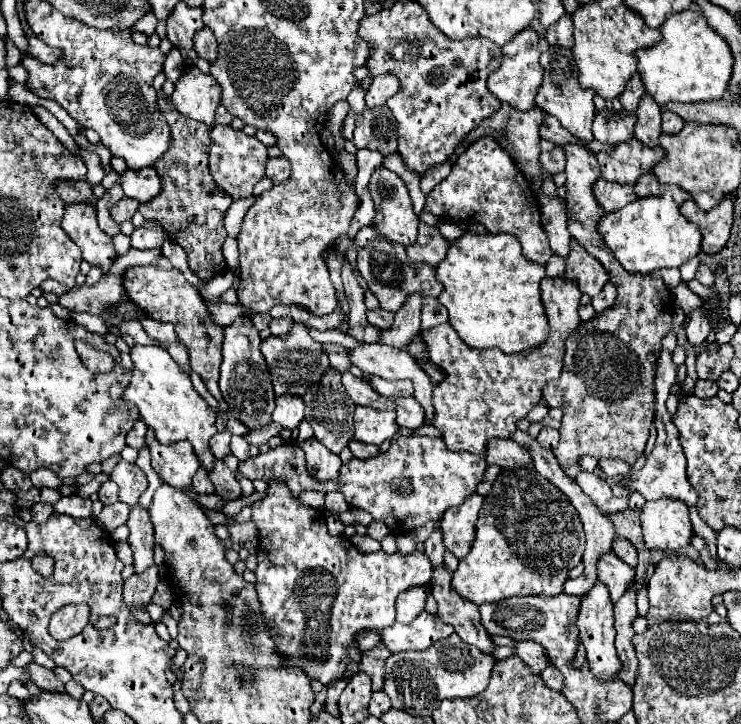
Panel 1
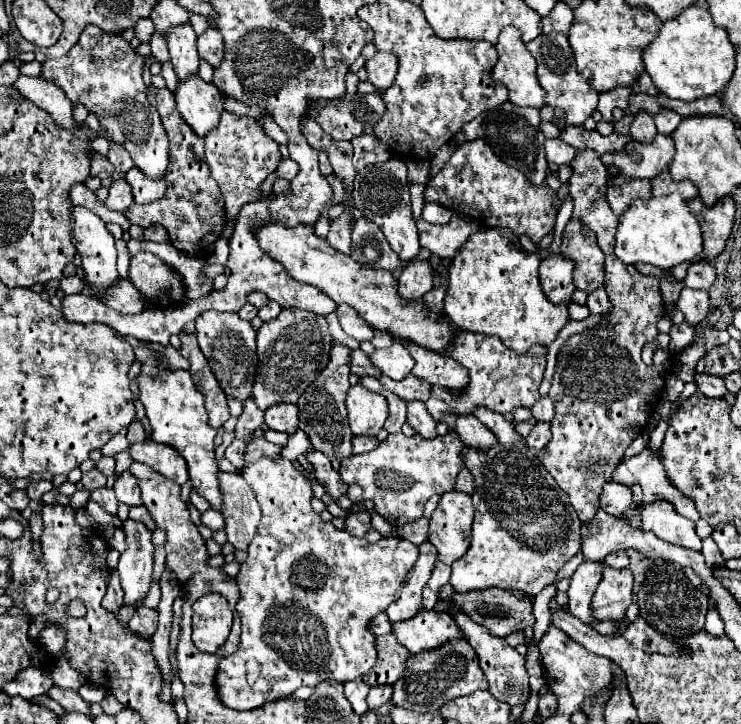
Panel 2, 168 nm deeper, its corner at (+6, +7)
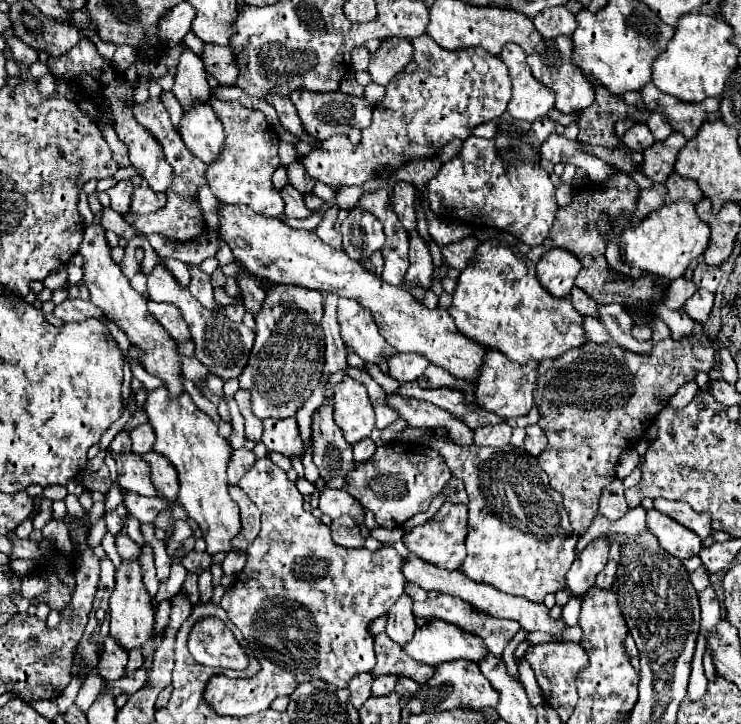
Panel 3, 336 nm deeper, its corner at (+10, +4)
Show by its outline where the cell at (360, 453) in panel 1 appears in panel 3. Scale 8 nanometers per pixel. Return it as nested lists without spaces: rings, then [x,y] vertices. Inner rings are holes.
[[[362,439],[362,441],[354,443],[352,449],[354,449],[354,461],[356,463],[364,463],[364,461],[368,461],[374,455],[376,445],[374,445],[372,439]]]

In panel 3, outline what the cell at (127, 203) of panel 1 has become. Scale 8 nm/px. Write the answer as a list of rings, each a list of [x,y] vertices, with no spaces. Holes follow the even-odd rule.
[[[118,181],[112,189],[108,189],[110,195],[110,207],[120,213],[126,215],[130,211],[130,197],[132,197],[132,183],[130,181]]]

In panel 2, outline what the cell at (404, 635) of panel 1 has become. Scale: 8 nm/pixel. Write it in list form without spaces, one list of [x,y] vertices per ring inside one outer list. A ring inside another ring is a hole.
[[[420,610],[414,618],[396,622],[392,626],[394,636],[402,646],[406,646],[412,654],[420,654],[432,648],[440,648],[440,644],[448,640],[462,638],[460,626],[446,612]]]

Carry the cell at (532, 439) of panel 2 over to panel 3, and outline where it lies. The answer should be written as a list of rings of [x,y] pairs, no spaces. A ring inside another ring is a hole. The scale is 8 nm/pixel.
[[[528,425],[526,427],[526,439],[524,439],[524,449],[538,457],[542,453],[542,449],[546,447],[546,435],[538,425]]]

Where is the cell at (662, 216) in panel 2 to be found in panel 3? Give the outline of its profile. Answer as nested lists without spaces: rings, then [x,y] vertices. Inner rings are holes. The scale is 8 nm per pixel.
[[[678,199],[668,205],[662,205],[658,211],[652,211],[648,217],[628,227],[620,235],[620,247],[624,261],[632,267],[638,267],[648,273],[662,275],[666,279],[678,279],[688,269],[690,261],[700,257],[708,247],[710,227],[696,215],[694,203],[688,199]]]

